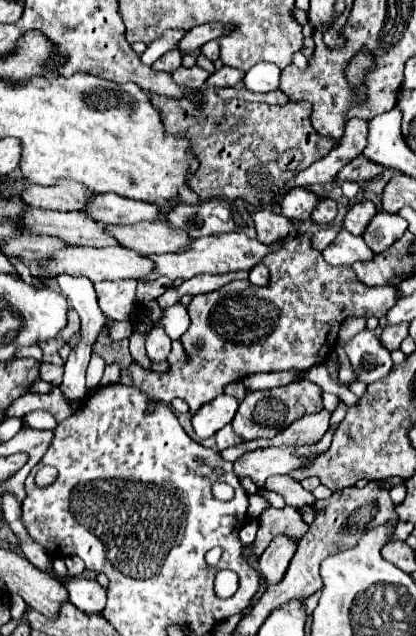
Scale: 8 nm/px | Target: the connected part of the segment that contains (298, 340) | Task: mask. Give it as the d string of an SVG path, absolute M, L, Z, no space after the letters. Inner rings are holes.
M309 235L289 237L289 243L281 251L267 255L263 263L270 272L269 287L255 287L247 281L233 281L219 291L195 295L191 301L191 325L183 333L183 347L189 353L189 365L171 365L169 373L159 374L146 370L136 361L121 371L121 383L137 385L147 391L153 401L169 403L179 397L195 413L205 401L223 393L223 387L233 381L241 381L251 373L285 371L285 369L311 369L323 365L337 345L337 331L347 317L383 317L397 303L395 287L367 287L353 275L351 267L333 267L325 263L323 255L311 249ZM197 341L205 341L205 347L197 347Z

